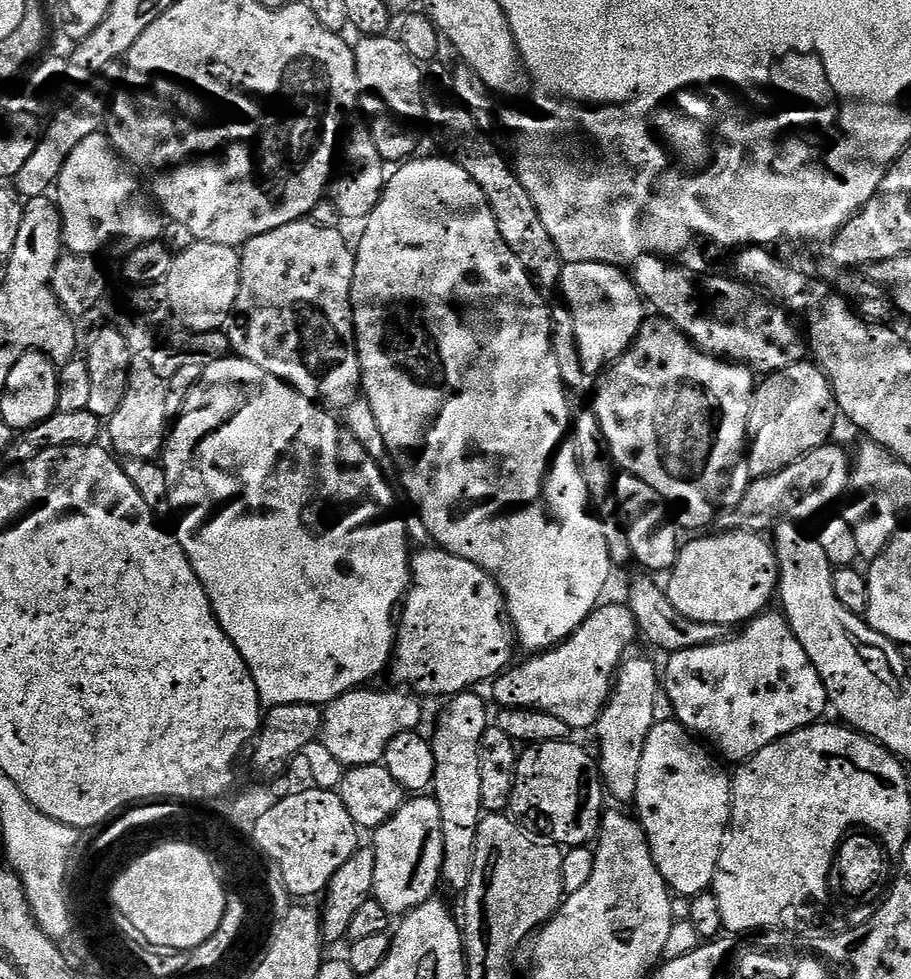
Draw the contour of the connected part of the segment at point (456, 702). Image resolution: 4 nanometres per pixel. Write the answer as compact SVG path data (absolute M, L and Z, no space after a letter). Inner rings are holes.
M475 691L461 692L451 697L444 708L440 721L436 724L436 733L430 736L436 772L433 774L431 795L442 810L442 842L444 843L444 861L442 877L445 885L462 894L468 889L470 878L474 874L474 858L478 842L478 826L482 819L482 773L478 771L480 739L490 726L490 712Z

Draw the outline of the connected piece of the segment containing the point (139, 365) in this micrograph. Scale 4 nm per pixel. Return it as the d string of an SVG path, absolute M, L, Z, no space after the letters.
M133 359L128 371L126 398L122 398L122 406L118 406L118 410L114 410L114 414L106 420L106 440L108 436L107 443L117 457L154 461L163 457L170 431L170 417L166 410L167 393L167 383L158 378L151 359Z

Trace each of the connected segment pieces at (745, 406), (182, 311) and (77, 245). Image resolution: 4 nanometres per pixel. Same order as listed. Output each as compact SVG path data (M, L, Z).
M655 318L656 320L649 319L643 326L642 330L638 334L638 338L635 340L632 345L626 349L617 360L612 363L609 368L604 369L602 375L599 377L598 383L594 388L594 397L596 396L596 405L594 405L594 411L596 413L596 417L598 418L598 422L602 426L602 434L606 438L606 442L608 443L608 449L610 450L610 454L612 455L615 467L617 469L623 470L627 475L637 476L638 478L642 478L642 482L646 482L646 486L654 486L654 490L657 494L662 497L664 503L668 505L669 509L674 513L674 520L677 525L681 529L684 528L700 528L696 530L704 530L708 523L715 521L717 517L721 515L725 510L733 508L734 506L738 506L738 502L742 502L742 498L746 494L746 490L748 489L749 484L752 483L754 477L752 475L752 471L748 469L748 454L747 451L750 447L750 441L748 439L748 423L750 422L750 410L752 409L752 399L754 398L754 394L756 393L756 389L758 387L757 377L754 375L751 368L746 364L737 364L730 360L722 360L718 356L711 356L709 352L702 351L701 348L696 347L695 344L692 343L691 340L688 339L684 333L679 332L677 328L675 328L669 320L663 318Z
M198 242L190 250L173 255L170 274L166 281L168 302L172 306L173 317L181 320L189 332L214 332L223 329L233 315L238 290L240 289L240 253L230 246L218 246Z
M103 131L90 134L90 138L85 138L74 149L74 154L66 158L66 166L62 166L62 174L56 180L54 199L62 218L64 246L71 255L99 257L100 251L127 254L146 242L154 242L163 237L165 221L153 197L146 191L145 185L139 179L136 181L131 174L129 165Z

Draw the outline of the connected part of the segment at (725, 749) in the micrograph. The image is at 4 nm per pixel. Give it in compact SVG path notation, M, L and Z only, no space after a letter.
M772 611L752 617L737 631L741 631L737 636L732 634L716 644L671 653L668 665L662 668L662 692L672 703L671 715L683 728L707 741L721 757L735 762L746 761L775 740L817 723L830 708L826 686L806 650L802 650L802 642L794 638L788 619L779 611Z

